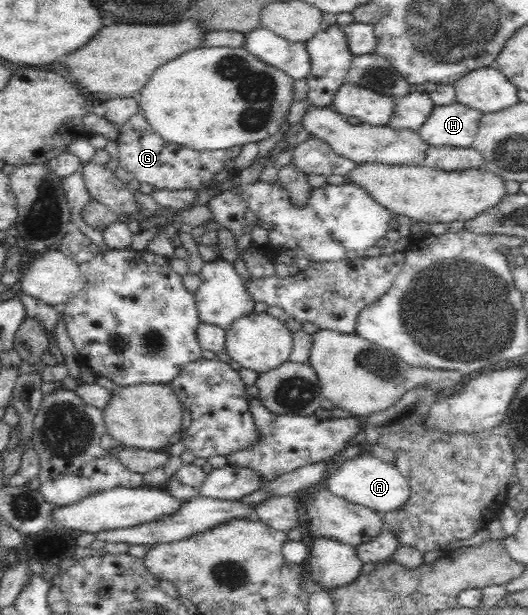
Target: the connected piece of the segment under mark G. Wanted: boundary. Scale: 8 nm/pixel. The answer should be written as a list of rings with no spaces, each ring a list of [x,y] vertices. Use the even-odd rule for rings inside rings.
[[[142,113],[134,114],[119,129],[117,137],[119,165],[133,174],[139,183],[150,183],[154,189],[203,190],[204,185],[214,181],[214,174],[224,170],[226,161],[234,159],[241,151],[234,146],[223,150],[196,151],[188,146],[176,145],[162,139],[146,121]]]

